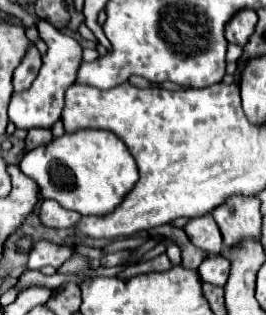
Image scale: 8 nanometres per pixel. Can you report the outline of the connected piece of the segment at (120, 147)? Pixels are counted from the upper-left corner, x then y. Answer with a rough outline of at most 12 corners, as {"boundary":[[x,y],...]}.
{"boundary":[[105,129],[39,145],[19,167],[45,199],[111,213],[139,177]]}

